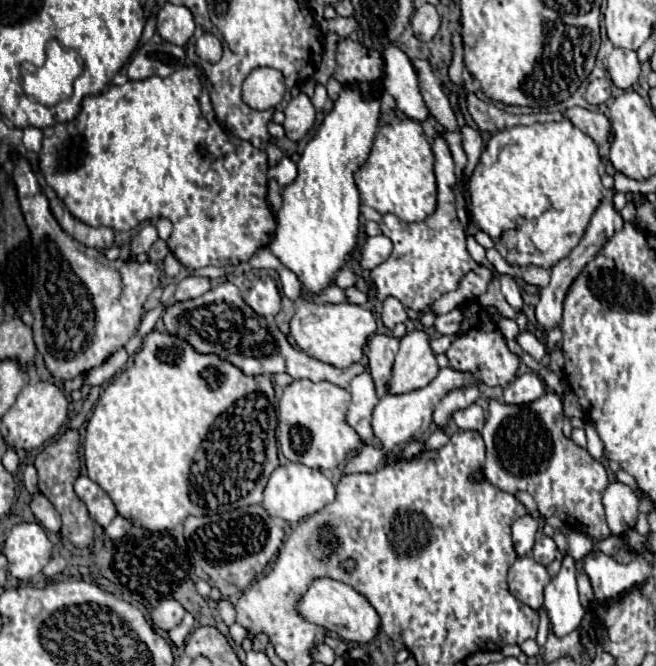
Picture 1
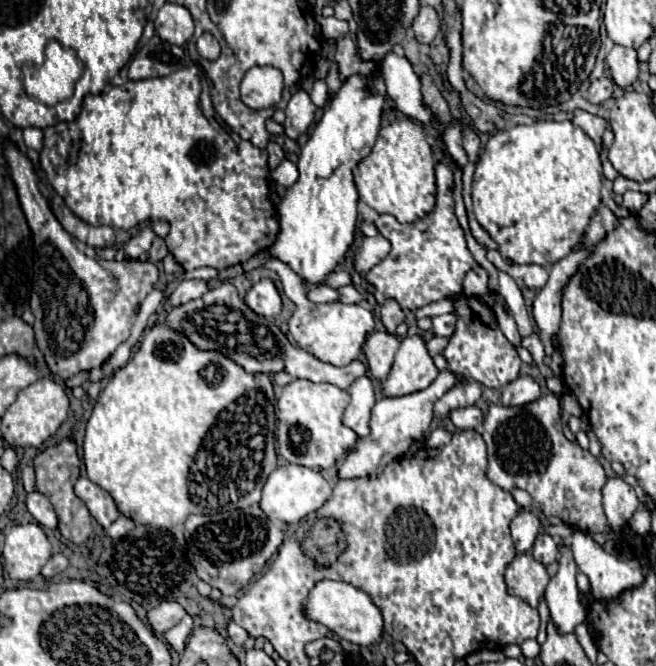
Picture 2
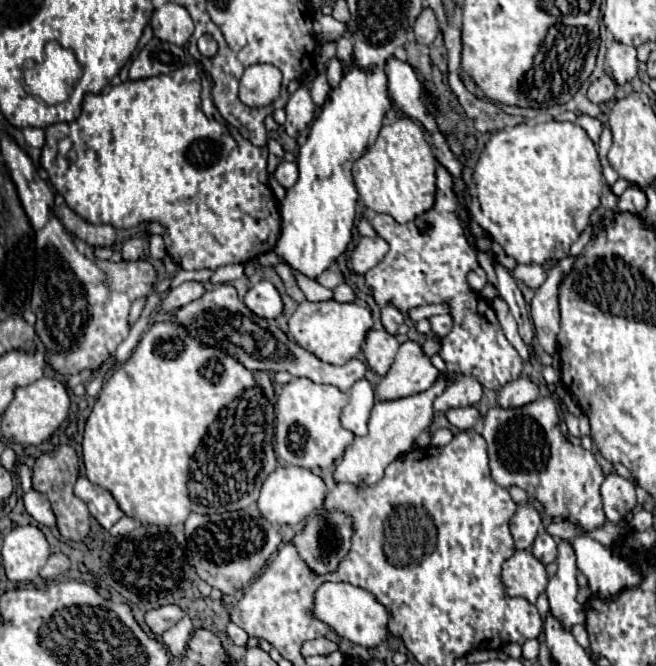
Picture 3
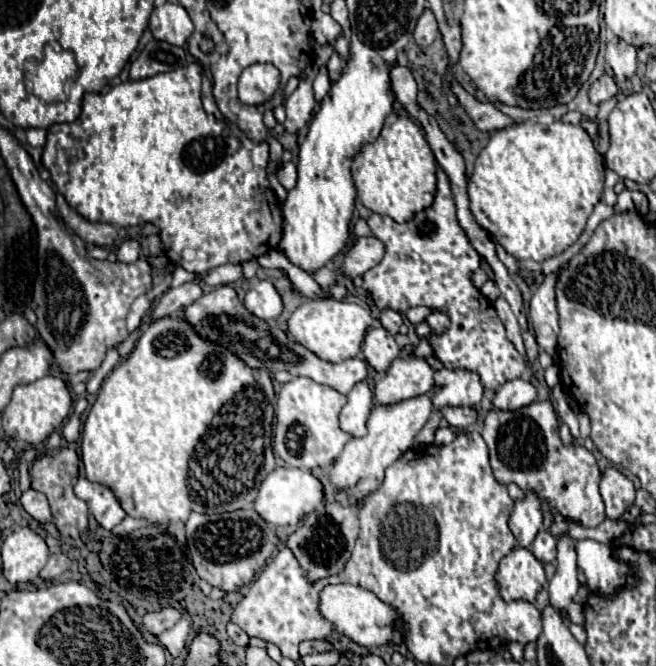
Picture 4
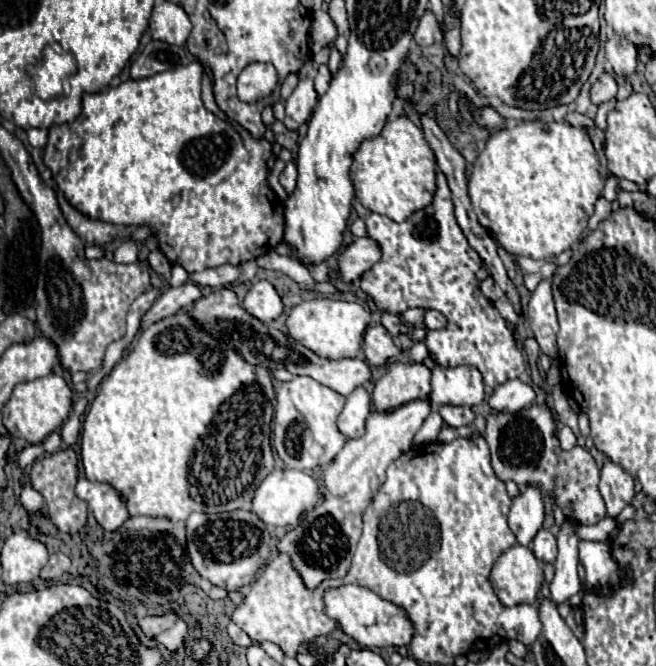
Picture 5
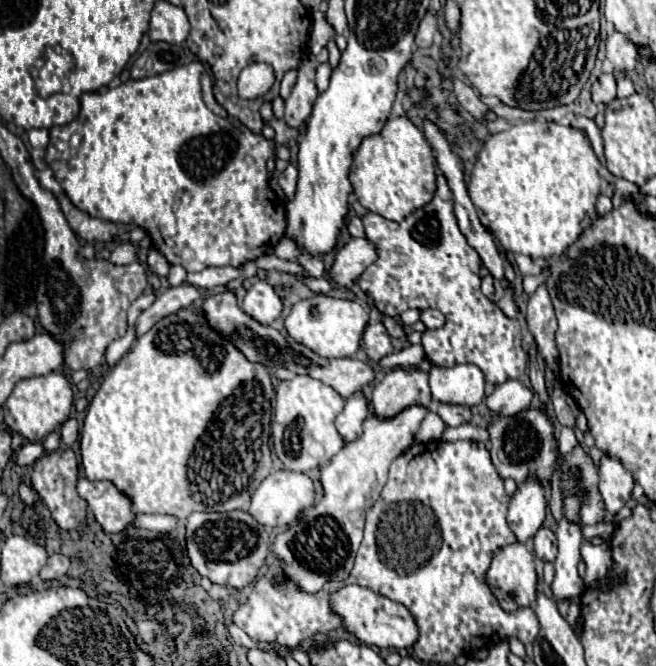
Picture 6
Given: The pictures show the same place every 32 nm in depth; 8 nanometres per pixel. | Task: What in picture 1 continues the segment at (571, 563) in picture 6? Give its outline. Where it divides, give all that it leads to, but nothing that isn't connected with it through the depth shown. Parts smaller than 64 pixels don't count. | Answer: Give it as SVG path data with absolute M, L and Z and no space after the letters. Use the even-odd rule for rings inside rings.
M568 554L562 560L562 570L550 580L544 590L544 610L550 620L550 630L556 636L566 636L582 622L584 608L578 600L574 558Z

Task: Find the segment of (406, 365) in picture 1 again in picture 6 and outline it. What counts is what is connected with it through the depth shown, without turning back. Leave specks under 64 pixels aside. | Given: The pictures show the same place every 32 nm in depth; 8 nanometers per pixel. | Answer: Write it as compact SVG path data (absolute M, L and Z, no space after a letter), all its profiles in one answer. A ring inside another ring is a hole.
M394 366L372 392L374 414L382 418L390 418L410 404L430 406L430 400L428 372L420 368L408 370L404 366Z

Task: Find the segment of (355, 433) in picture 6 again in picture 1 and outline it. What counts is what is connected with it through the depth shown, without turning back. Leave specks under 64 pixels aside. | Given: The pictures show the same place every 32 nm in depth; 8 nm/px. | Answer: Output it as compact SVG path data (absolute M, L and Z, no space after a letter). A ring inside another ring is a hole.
M364 370L360 376L354 376L352 382L348 384L348 390L352 394L352 404L346 414L348 424L358 432L358 436L364 442L380 448L380 440L376 440L376 436L372 432L372 424L370 424L372 408L376 406L376 400L378 400L370 372Z

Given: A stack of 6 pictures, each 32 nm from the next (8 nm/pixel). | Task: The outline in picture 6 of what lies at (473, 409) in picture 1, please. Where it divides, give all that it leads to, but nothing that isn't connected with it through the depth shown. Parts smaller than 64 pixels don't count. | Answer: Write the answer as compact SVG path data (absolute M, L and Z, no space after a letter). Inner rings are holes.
M438 404L436 406L438 416L448 424L448 426L460 426L470 422L472 412L466 406L456 406L456 404Z

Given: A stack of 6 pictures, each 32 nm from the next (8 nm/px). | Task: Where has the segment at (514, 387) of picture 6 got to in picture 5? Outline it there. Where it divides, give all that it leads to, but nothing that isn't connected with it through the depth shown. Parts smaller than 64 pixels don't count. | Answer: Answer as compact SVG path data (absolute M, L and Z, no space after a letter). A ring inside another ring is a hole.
M508 380L490 398L490 406L498 412L518 412L522 408L528 408L536 398L536 392L530 384L524 384L522 380Z

